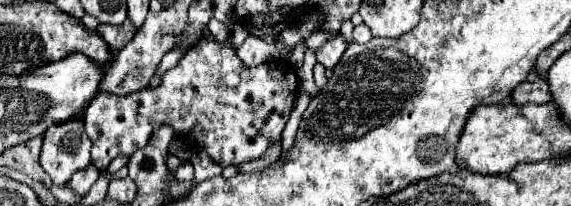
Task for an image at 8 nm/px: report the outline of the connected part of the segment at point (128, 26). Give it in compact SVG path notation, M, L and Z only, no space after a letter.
M124 21L122 25L98 25L98 33L100 33L100 37L106 41L106 45L108 45L108 49L110 49L110 53L112 53L112 57L116 57L116 53L120 51L120 49L124 49L132 39L134 39L134 35L136 35L136 27L132 25L132 21Z

